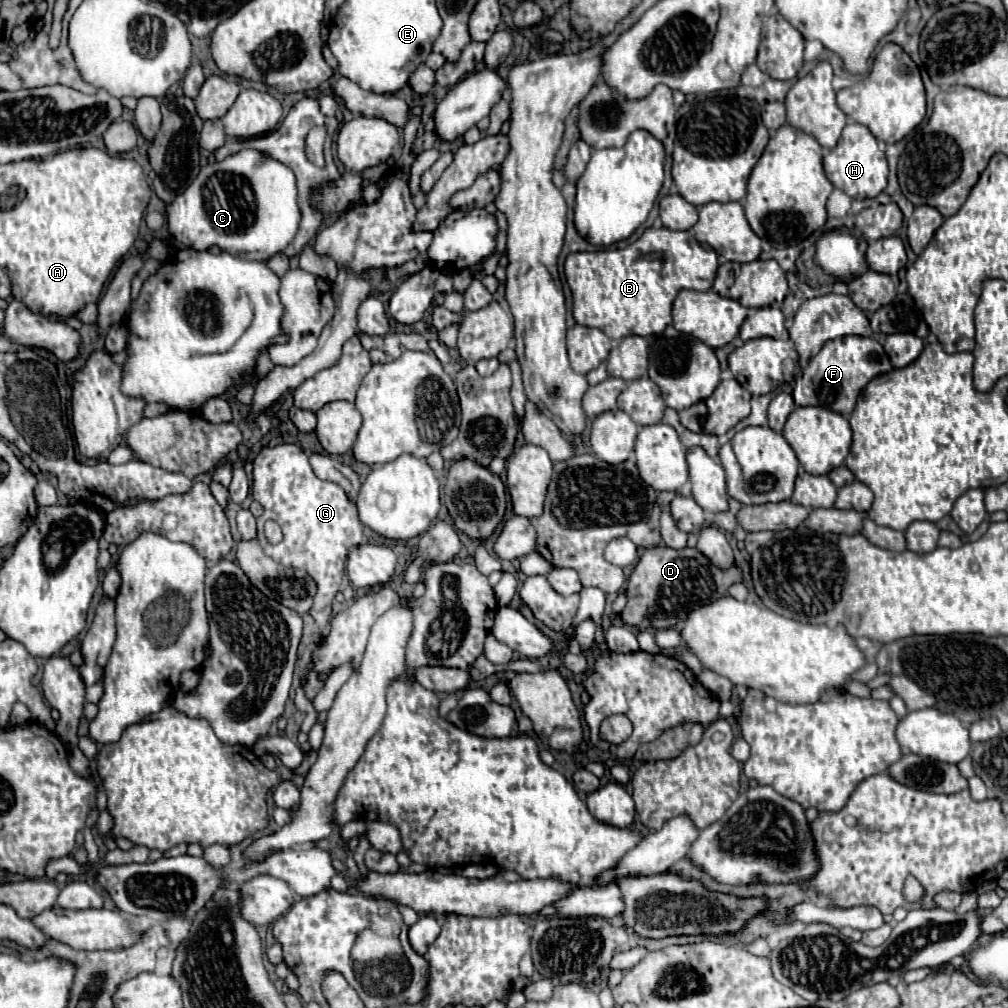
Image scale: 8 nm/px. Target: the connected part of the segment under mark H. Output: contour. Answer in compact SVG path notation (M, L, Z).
M848 123L842 131L838 145L830 149L824 157L824 171L836 189L842 189L846 195L854 199L866 199L876 197L880 191L884 191L888 177L888 161L884 151L878 149L878 143L868 127L860 123Z

